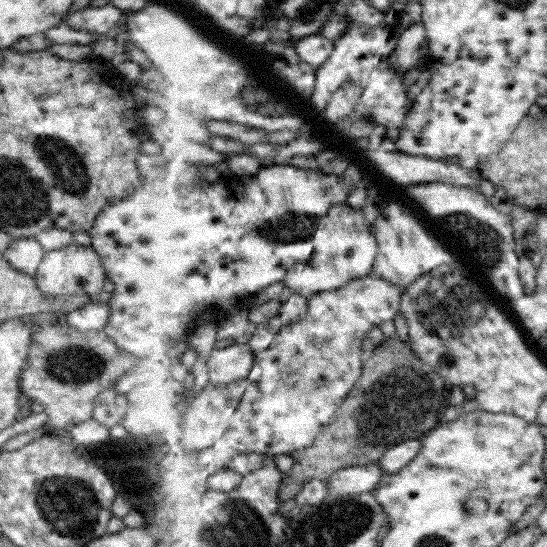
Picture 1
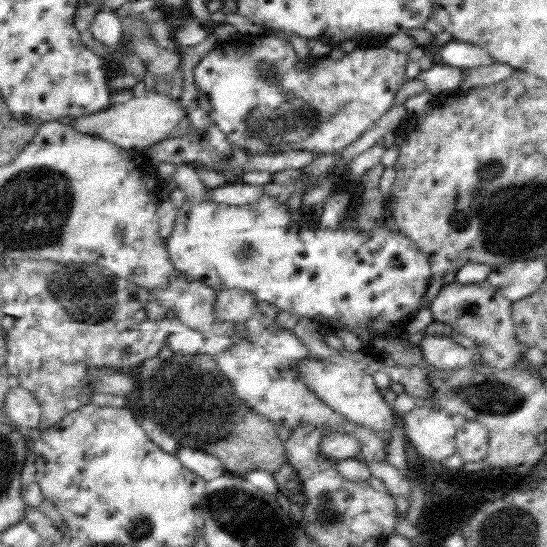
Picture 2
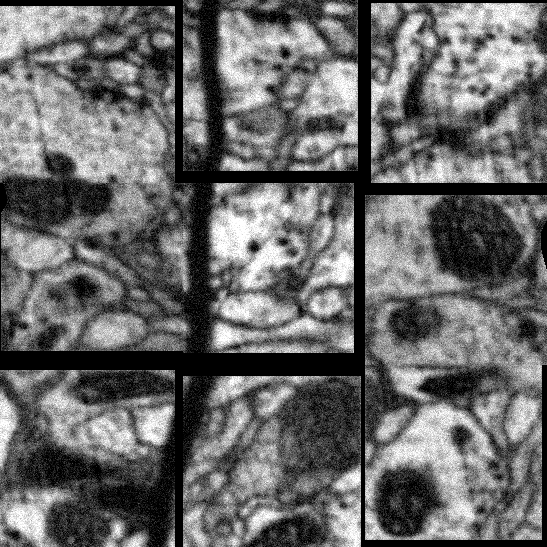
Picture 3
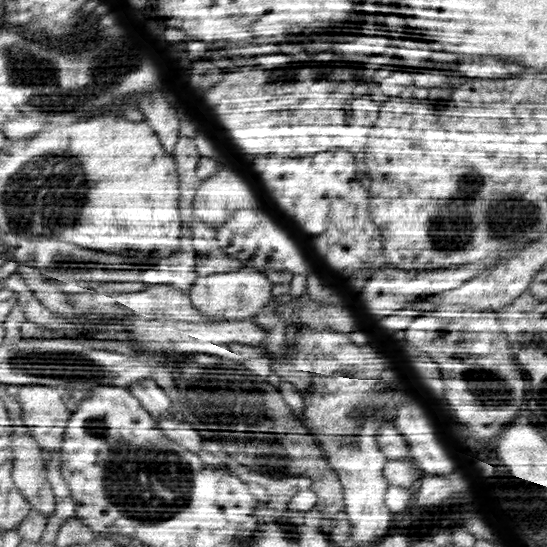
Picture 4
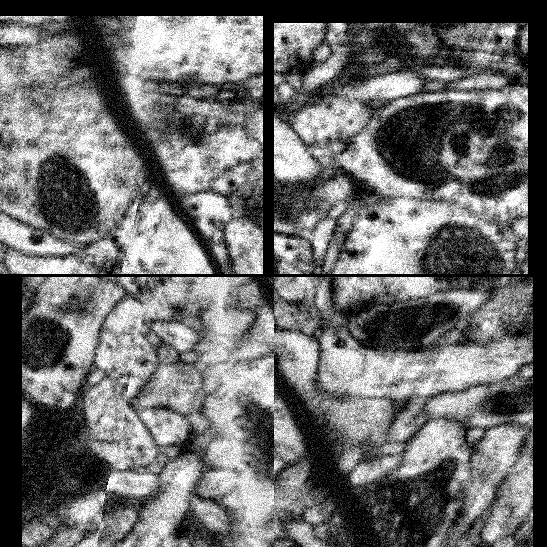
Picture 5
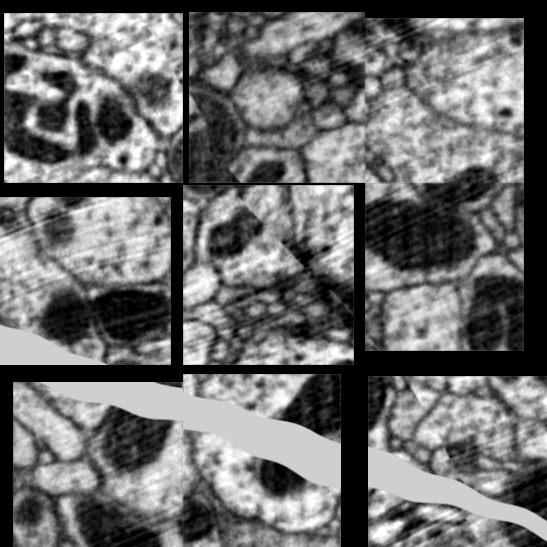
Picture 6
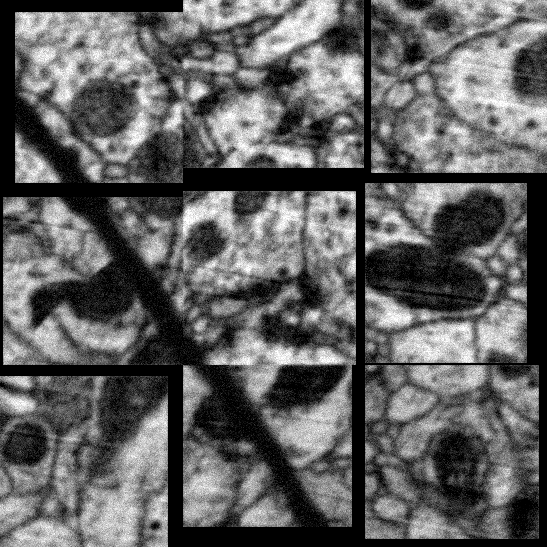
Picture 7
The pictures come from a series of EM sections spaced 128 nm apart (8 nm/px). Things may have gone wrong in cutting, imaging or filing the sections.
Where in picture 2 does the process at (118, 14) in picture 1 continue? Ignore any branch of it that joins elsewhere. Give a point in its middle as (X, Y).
(464, 56)

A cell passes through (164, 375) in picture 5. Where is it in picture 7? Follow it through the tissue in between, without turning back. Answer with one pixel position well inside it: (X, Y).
(371, 404)

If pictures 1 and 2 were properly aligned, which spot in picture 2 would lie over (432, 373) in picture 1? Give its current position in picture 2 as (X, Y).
(142, 366)

